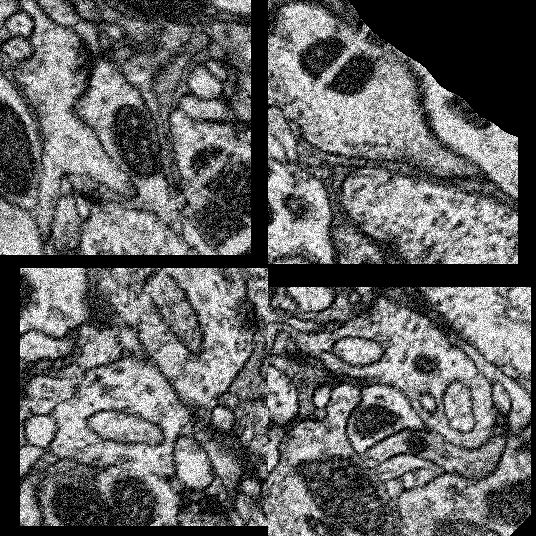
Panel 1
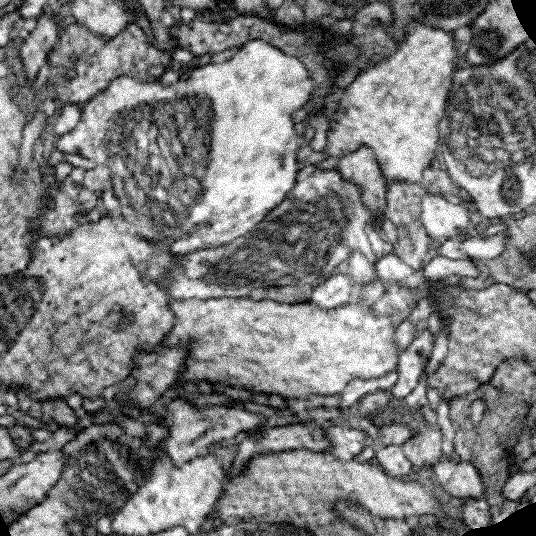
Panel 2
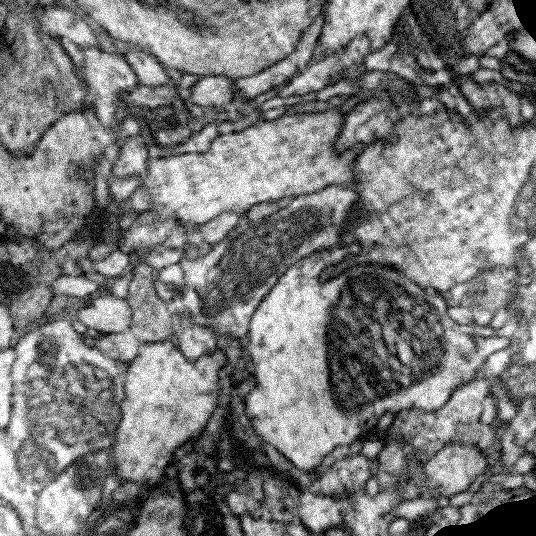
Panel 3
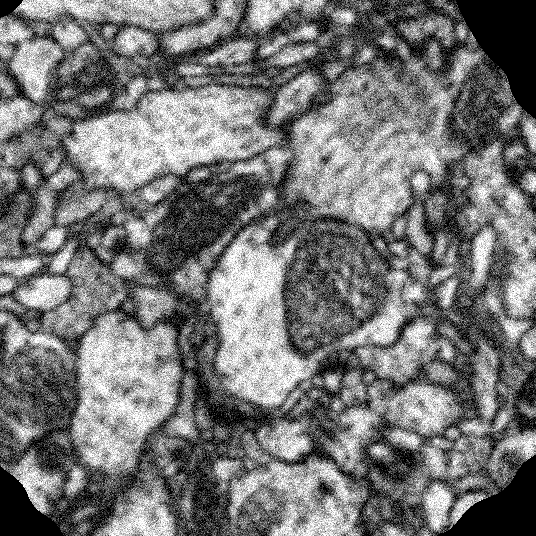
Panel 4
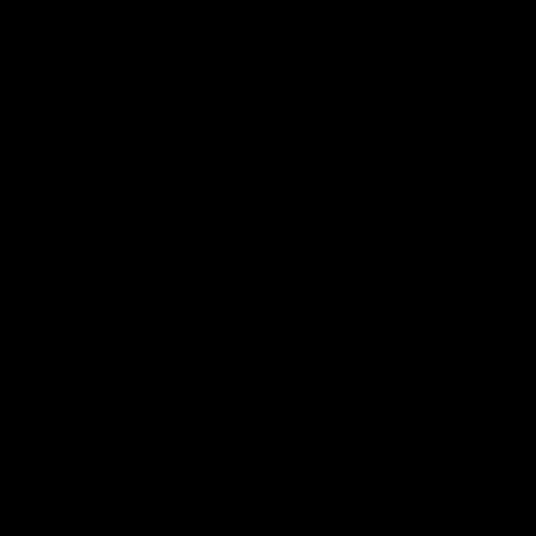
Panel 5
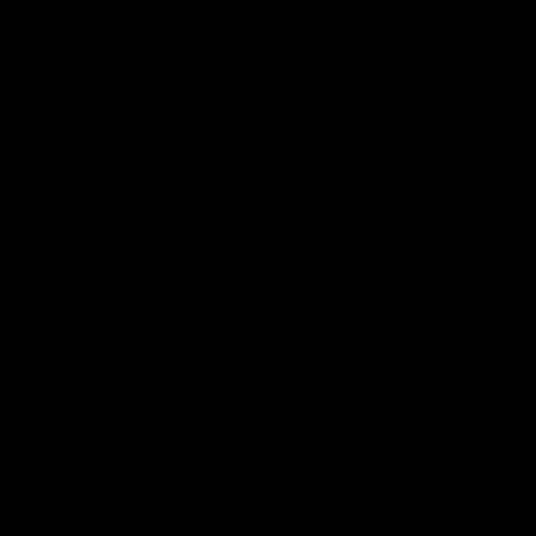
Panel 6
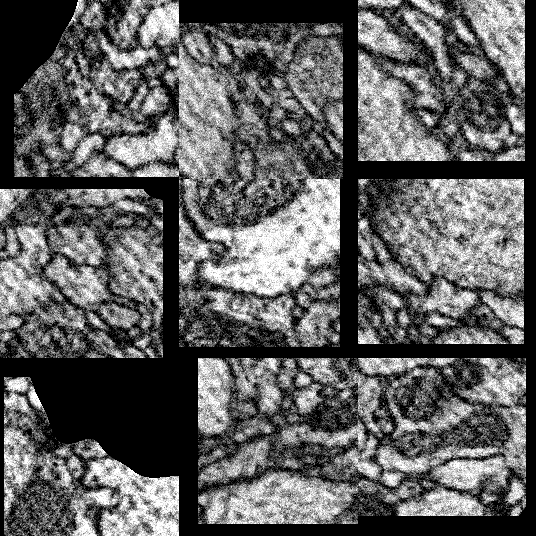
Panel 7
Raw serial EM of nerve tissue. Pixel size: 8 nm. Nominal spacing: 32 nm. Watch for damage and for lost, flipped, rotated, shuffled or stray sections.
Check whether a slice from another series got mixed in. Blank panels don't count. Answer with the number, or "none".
1

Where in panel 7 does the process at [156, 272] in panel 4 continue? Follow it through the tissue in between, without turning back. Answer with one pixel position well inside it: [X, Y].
[245, 339]

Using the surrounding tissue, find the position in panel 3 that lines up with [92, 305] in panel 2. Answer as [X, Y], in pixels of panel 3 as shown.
[451, 203]

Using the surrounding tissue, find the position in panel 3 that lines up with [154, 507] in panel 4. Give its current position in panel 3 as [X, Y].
[167, 521]

